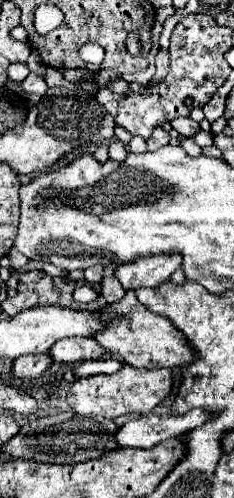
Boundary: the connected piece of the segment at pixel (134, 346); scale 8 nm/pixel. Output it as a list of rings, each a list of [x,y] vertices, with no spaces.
[[[127,290],[121,302],[109,304],[99,312],[103,320],[107,320],[105,332],[99,332],[97,342],[109,352],[117,352],[129,366],[135,368],[181,368],[189,362],[197,360],[197,352],[191,348],[183,332],[179,332],[171,320],[149,312],[143,304],[139,304],[135,290]]]

